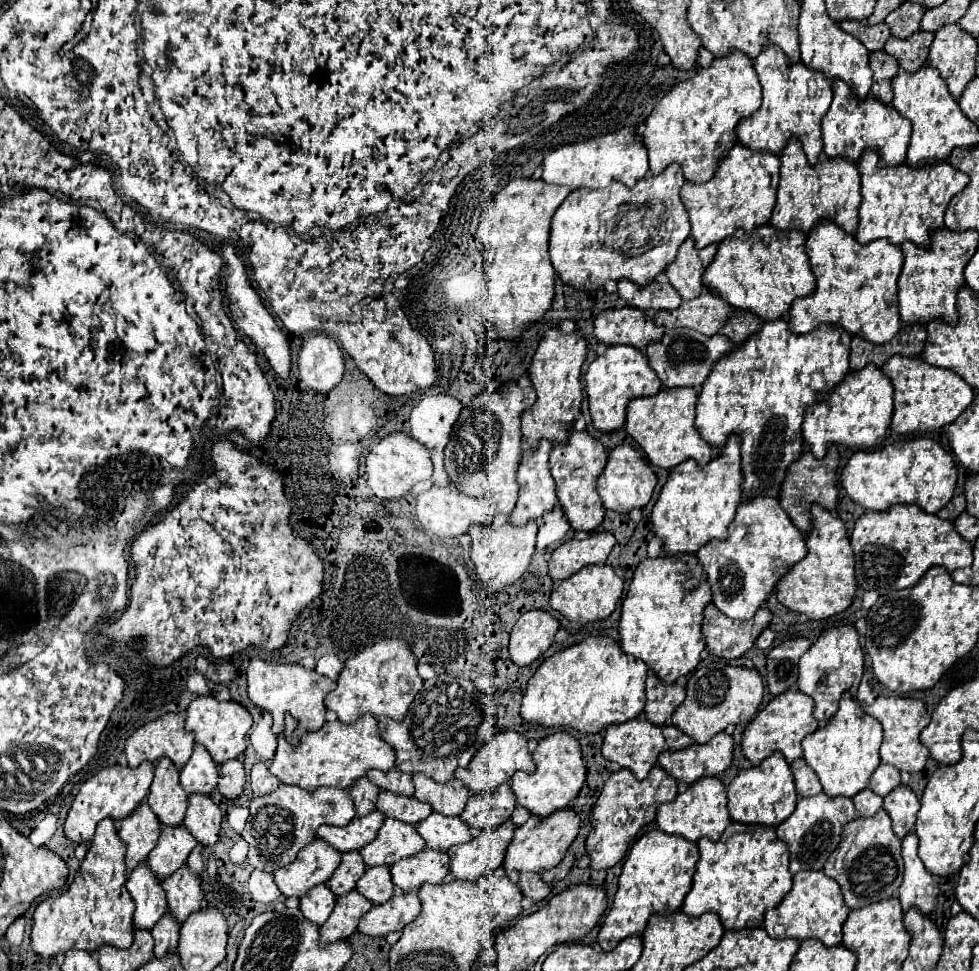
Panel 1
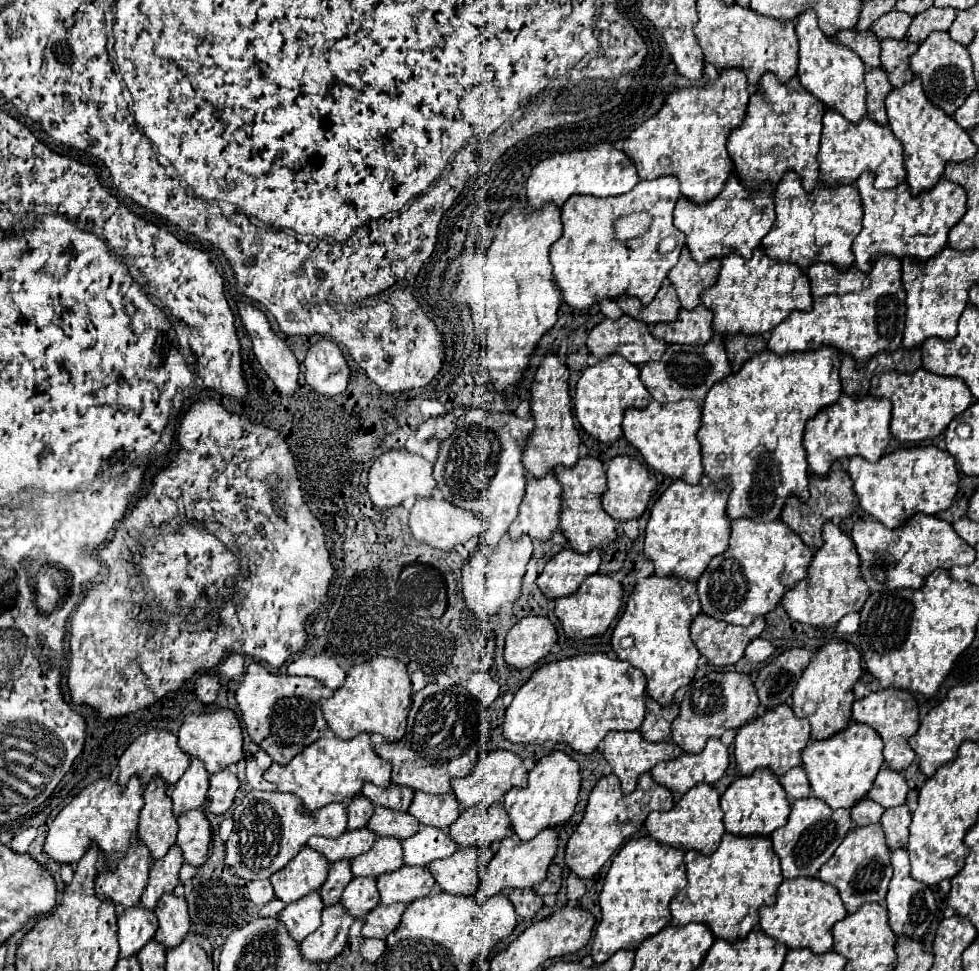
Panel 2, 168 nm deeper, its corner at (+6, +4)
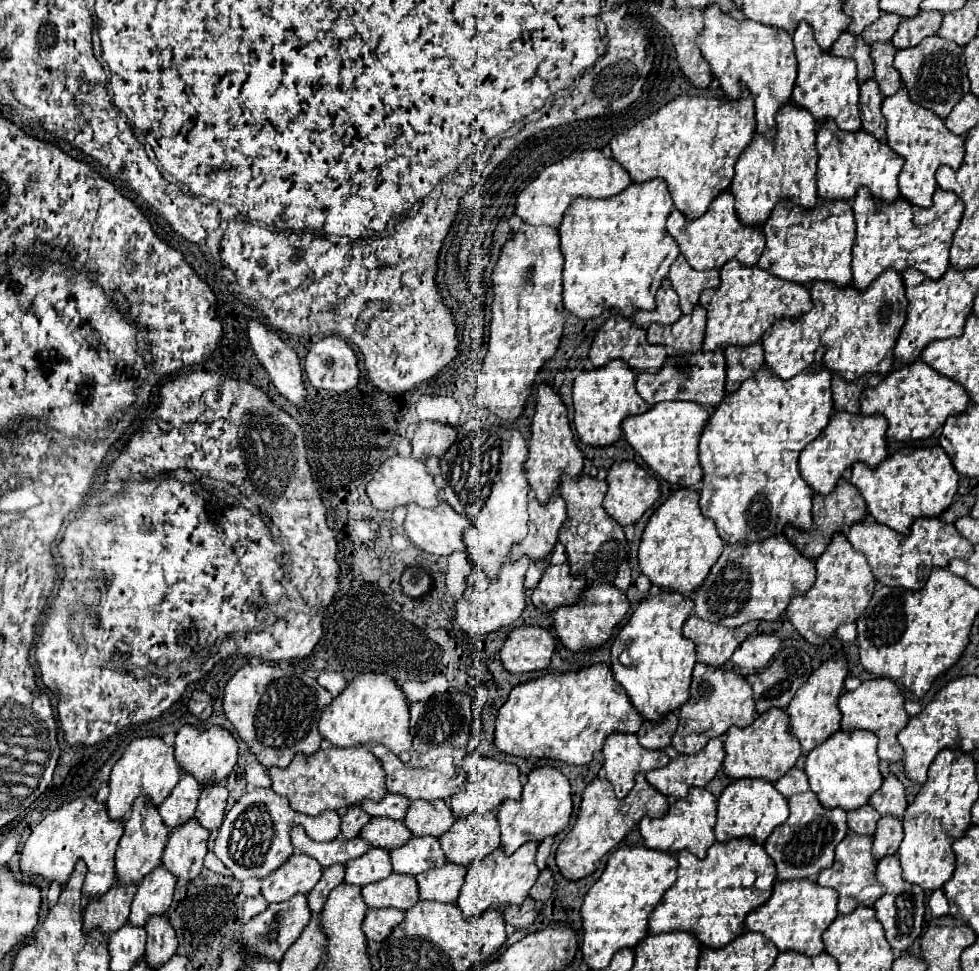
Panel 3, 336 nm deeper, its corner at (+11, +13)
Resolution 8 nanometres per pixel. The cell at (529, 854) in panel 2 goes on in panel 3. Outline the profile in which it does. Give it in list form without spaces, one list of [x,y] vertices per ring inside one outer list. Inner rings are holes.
[[[536,840],[522,844],[512,856],[508,856],[500,846],[496,848],[496,852],[492,852],[492,856],[486,856],[484,860],[478,860],[476,864],[472,864],[468,870],[466,882],[460,890],[460,898],[456,900],[464,916],[478,918],[490,906],[504,908],[506,904],[520,904],[528,896],[528,890],[534,886],[540,872],[536,866],[536,850],[538,850]]]

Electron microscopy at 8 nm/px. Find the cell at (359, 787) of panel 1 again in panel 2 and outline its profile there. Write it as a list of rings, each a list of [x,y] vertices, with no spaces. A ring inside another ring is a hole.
[[[353,797],[353,801],[349,801],[349,805],[347,805],[347,815],[349,815],[349,823],[347,823],[349,831],[361,829],[371,819],[373,805],[369,805],[369,801],[365,801],[365,797]]]

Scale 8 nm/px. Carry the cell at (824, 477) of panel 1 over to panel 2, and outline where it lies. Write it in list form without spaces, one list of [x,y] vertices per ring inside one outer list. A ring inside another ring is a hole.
[[[833,463],[829,475],[825,479],[817,479],[813,475],[809,475],[809,491],[811,491],[811,497],[809,501],[801,503],[797,501],[797,497],[791,497],[787,503],[785,503],[785,509],[781,513],[781,521],[793,529],[793,533],[797,533],[805,545],[813,547],[813,549],[819,549],[823,545],[823,537],[821,537],[821,531],[823,531],[823,523],[825,521],[831,521],[835,517],[843,519],[843,517],[849,517],[857,511],[857,497],[853,493],[853,481],[851,477],[847,475],[847,471],[841,467],[841,463]]]

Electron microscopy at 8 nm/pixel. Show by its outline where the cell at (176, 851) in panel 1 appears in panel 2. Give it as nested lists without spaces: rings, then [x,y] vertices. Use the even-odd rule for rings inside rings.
[[[173,845],[173,849],[169,849],[169,853],[161,861],[153,861],[149,871],[149,885],[141,897],[141,905],[145,909],[155,909],[165,893],[173,893],[179,883],[179,869],[181,849],[177,849],[177,845]]]

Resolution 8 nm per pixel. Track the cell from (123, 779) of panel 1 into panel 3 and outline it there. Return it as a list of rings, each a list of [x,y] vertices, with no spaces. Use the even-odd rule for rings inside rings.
[[[94,796],[78,798],[72,802],[62,804],[58,810],[50,812],[30,834],[30,838],[24,844],[22,856],[20,856],[20,870],[24,874],[40,874],[48,882],[58,880],[60,884],[66,884],[66,878],[72,874],[74,864],[78,858],[82,858],[88,866],[86,882],[84,882],[84,896],[98,896],[104,894],[114,882],[114,852],[118,846],[118,840],[124,834],[124,822],[112,820],[108,816],[108,808],[104,802],[98,802]]]

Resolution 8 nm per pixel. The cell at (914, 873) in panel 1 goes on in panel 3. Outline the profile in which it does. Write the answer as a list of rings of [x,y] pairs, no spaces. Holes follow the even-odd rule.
[[[896,854],[882,858],[878,862],[878,870],[876,870],[876,878],[880,880],[880,884],[884,886],[884,894],[876,900],[874,910],[876,910],[876,918],[882,922],[884,932],[886,932],[886,940],[890,942],[894,952],[904,952],[910,948],[910,944],[920,936],[922,932],[922,922],[924,922],[924,910],[926,910],[926,894],[920,886],[916,884],[908,884],[902,878],[902,868],[900,868],[900,858]]]

